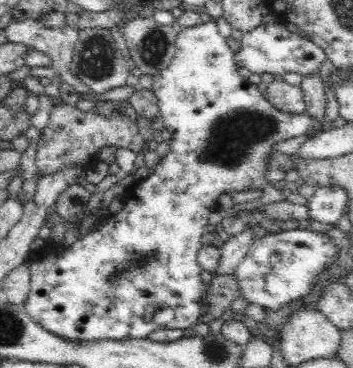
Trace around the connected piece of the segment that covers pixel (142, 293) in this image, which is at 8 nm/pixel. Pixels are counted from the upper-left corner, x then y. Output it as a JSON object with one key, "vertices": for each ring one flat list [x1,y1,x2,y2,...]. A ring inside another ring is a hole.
{"vertices":[[212,19,209,22,203,22,190,28,184,28,181,32,176,34,176,53,171,60,171,63,158,71,152,76,152,90,157,98,158,112,162,121,166,125,172,138,170,141,170,151,167,156,162,157,155,169,149,175,141,175,136,180,131,189,130,196,126,197,124,208,119,210,117,214,112,214,97,222,96,230,85,234,84,237,76,240,71,246,54,246,40,252,29,263,28,268,31,274,31,293,29,299,23,309,28,314,28,317,38,325,41,325,48,333,57,335,60,339,65,339,70,343,95,343,95,341,125,341,131,339,146,339,153,331,157,330,185,330,192,328,194,324,200,320,201,307,209,299,209,291,205,282,201,278,202,269,199,267,197,256,198,251,203,247,201,243,201,235,203,235,204,227,208,224,207,218,213,211,217,211,217,199,219,195,227,193,227,191,249,191,253,189,261,189,262,185,266,183,266,170,270,167,267,164,269,159,269,150,275,143,291,139,305,134,309,126,312,125,309,114,289,114,278,111,275,107,271,107,265,96,263,96,257,84,245,80,237,72,237,64,233,58,234,52,227,46,225,38,219,34,219,29,216,22],[150,306,171,307,175,312,173,319,167,325,157,325,152,322,147,322,144,319,146,310]]}

